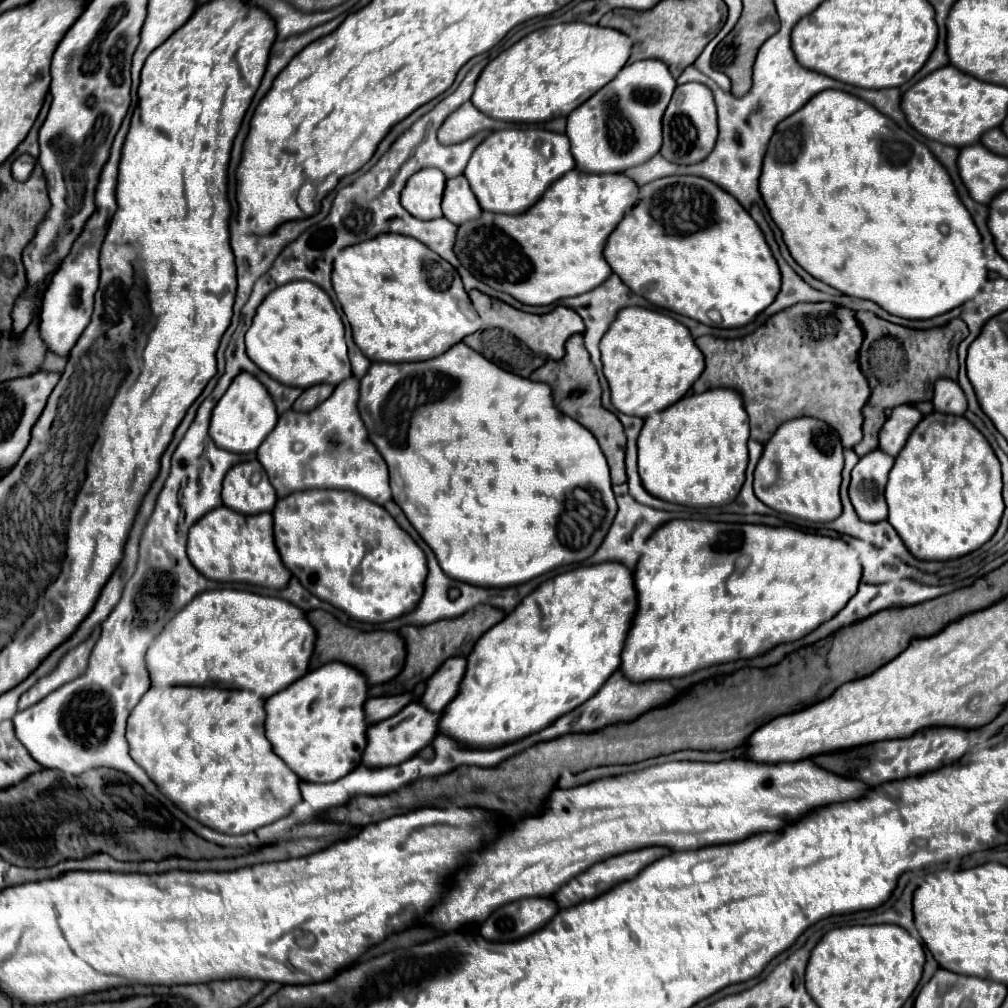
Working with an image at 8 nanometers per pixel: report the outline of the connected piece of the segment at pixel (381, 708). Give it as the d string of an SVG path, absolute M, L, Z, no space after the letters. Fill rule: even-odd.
M404 692L398 696L382 696L382 698L370 698L366 702L366 720L368 724L382 722L386 718L396 716L404 706L408 706L414 700L412 692Z

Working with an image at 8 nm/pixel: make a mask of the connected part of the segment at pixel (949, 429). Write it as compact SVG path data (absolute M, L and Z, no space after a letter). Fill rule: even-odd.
M932 412L896 456L886 486L890 524L918 560L952 560L988 542L1002 518L1002 470L984 434L964 416Z

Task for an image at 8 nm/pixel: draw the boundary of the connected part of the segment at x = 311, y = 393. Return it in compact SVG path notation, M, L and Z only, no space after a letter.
M330 384L310 386L298 396L298 400L294 402L292 408L298 412L310 412L310 408L316 408L318 404L322 404L322 400L326 400L332 394L332 390L334 390L334 386L330 386Z

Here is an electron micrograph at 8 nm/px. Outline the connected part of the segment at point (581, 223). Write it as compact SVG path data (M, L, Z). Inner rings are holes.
M570 170L524 214L508 216L482 212L478 218L460 224L454 240L454 254L472 276L498 292L510 294L522 304L546 306L560 298L578 296L582 292L590 292L590 288L596 288L612 274L602 256L602 248L606 244L606 236L610 236L610 232L618 226L624 212L634 206L636 194L638 186L632 180L626 180L624 174L584 174L580 170Z

